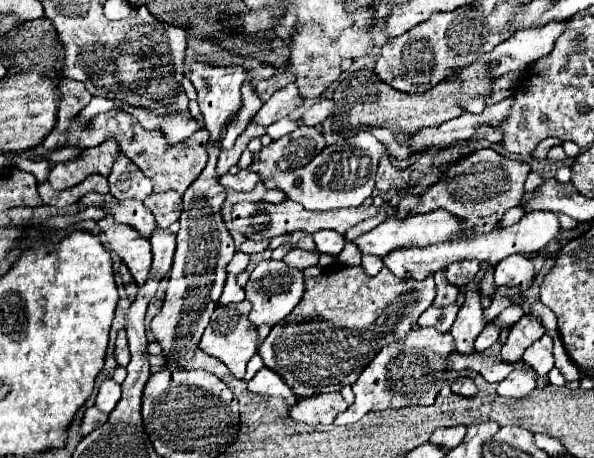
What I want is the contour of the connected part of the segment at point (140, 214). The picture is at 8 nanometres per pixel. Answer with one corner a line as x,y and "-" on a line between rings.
122,201
116,205
106,205
106,211
118,221
126,223
132,229
136,229
142,237
150,239
154,231
158,231
158,225
154,221
154,215
142,205
142,201

